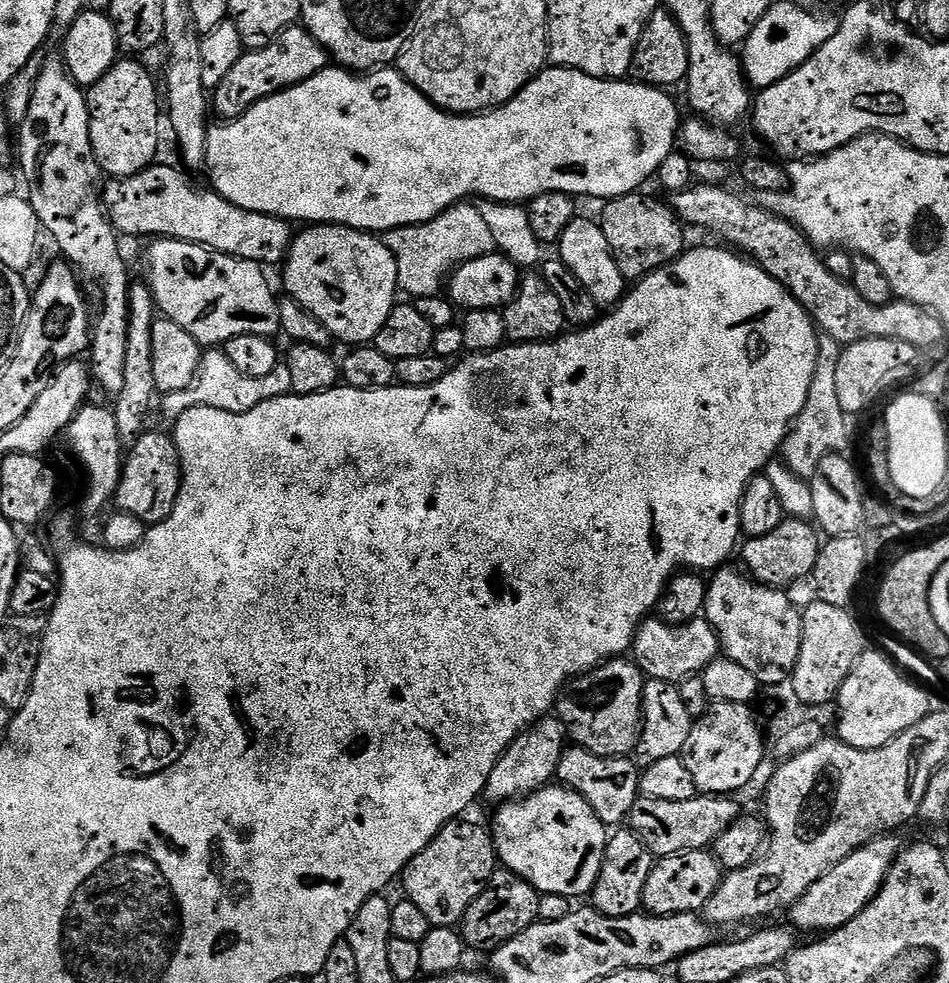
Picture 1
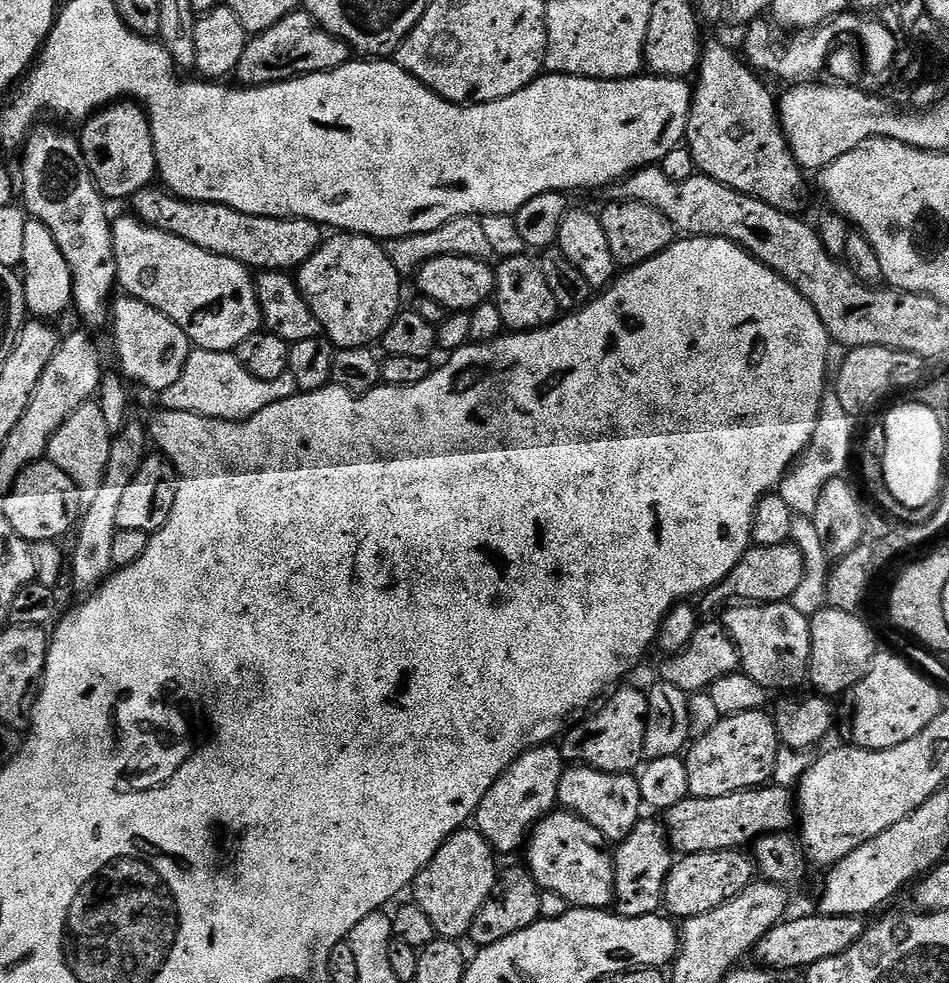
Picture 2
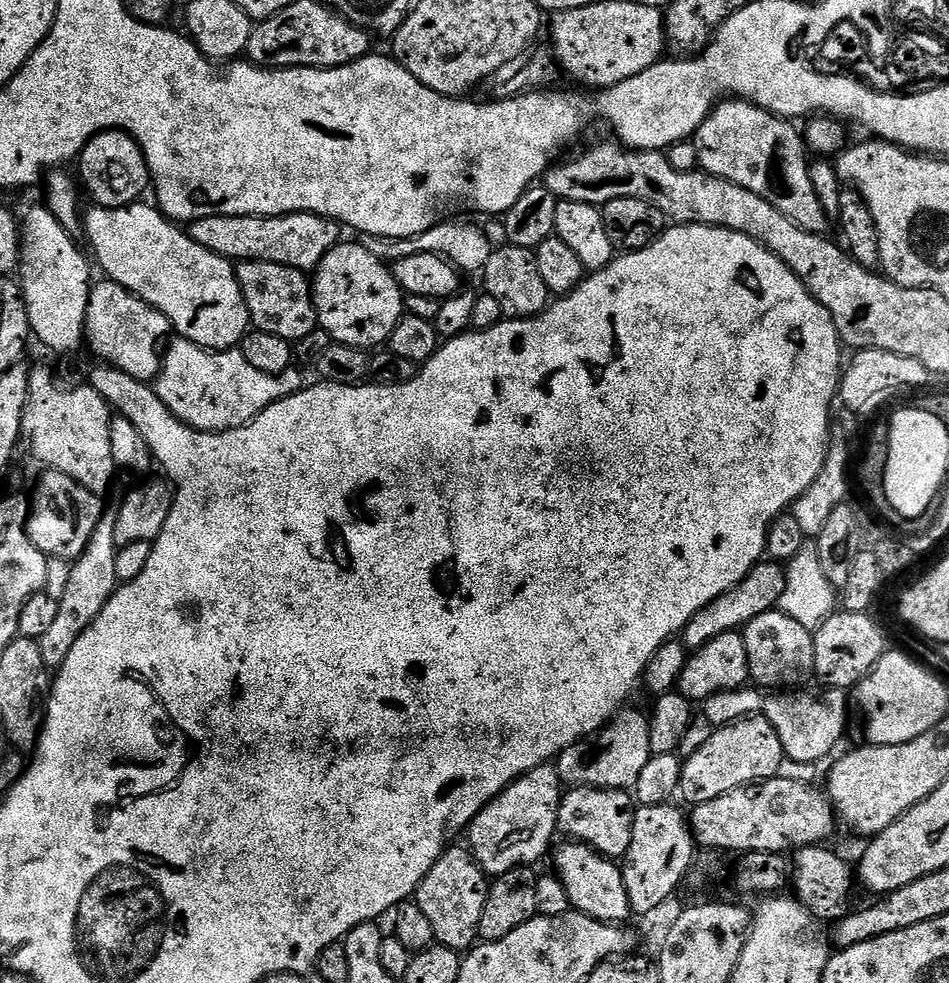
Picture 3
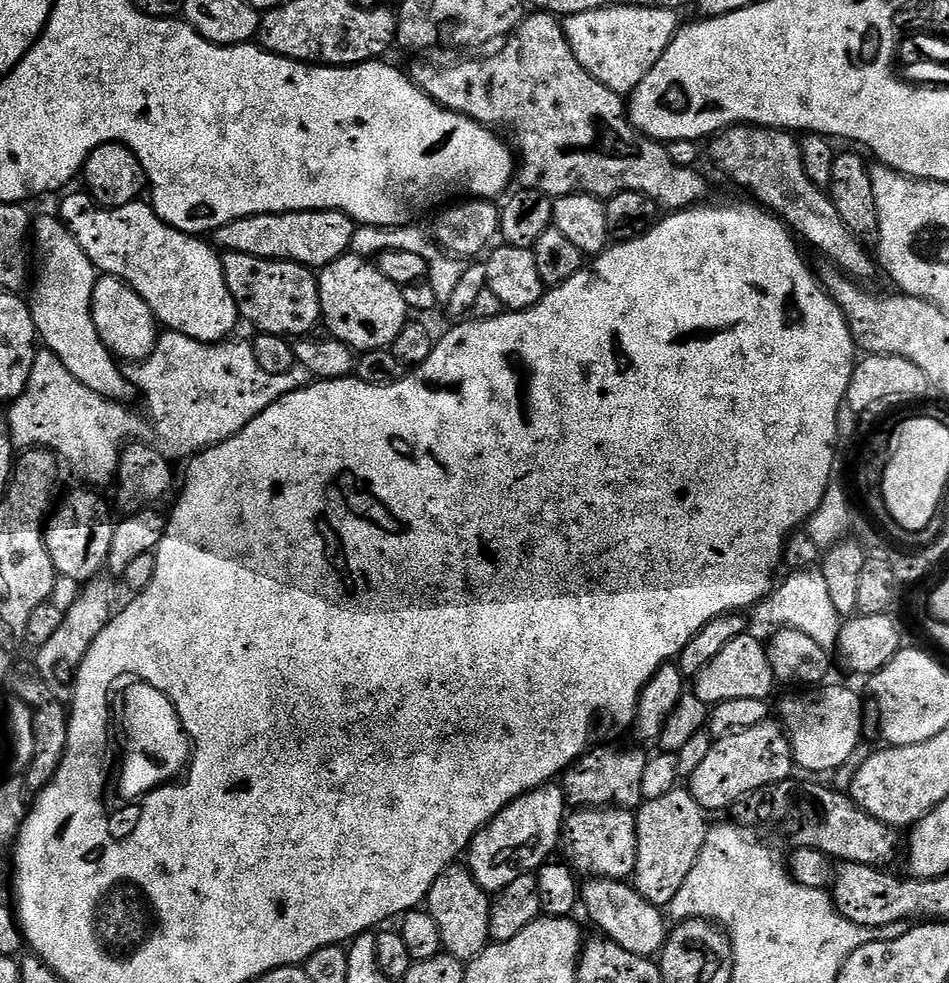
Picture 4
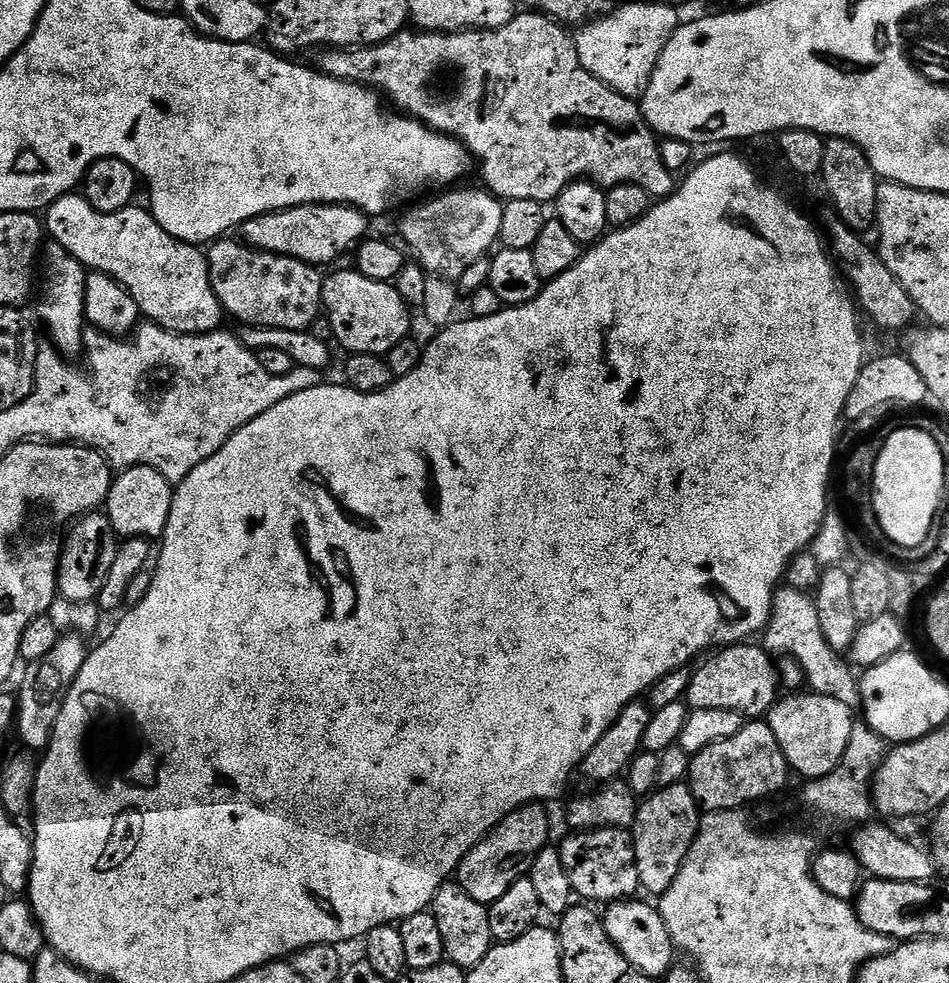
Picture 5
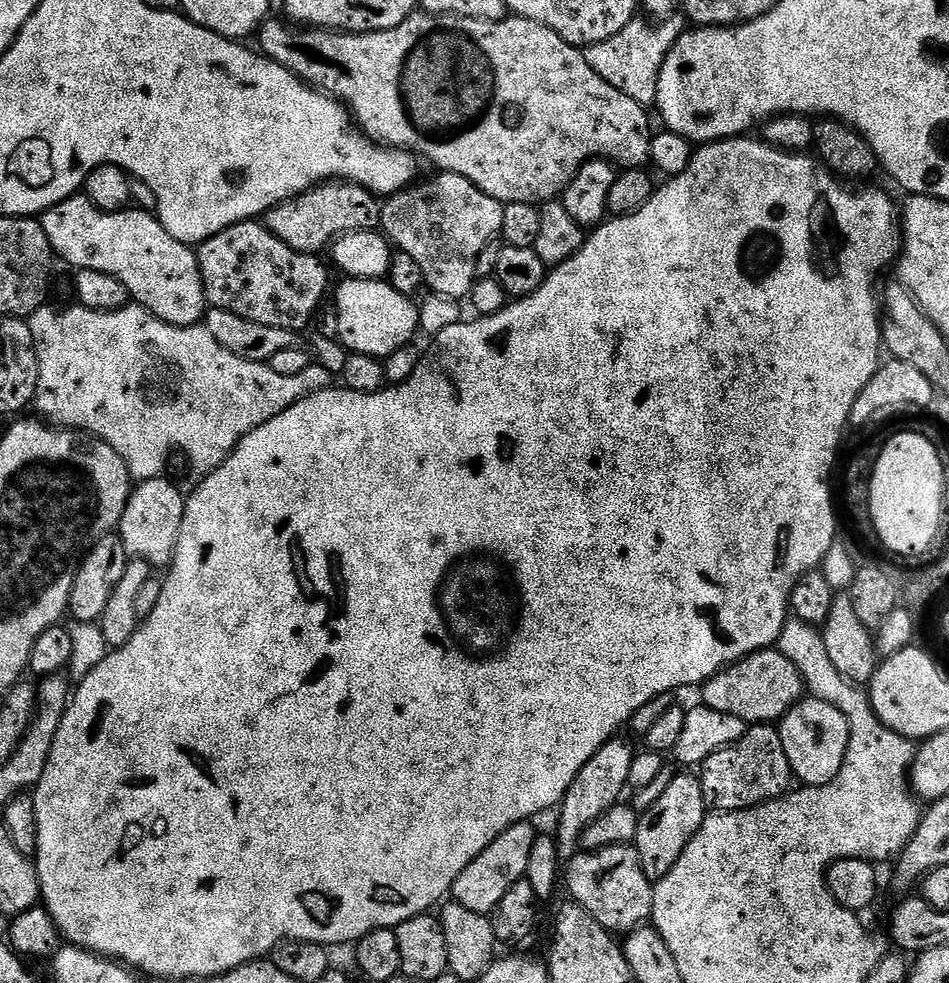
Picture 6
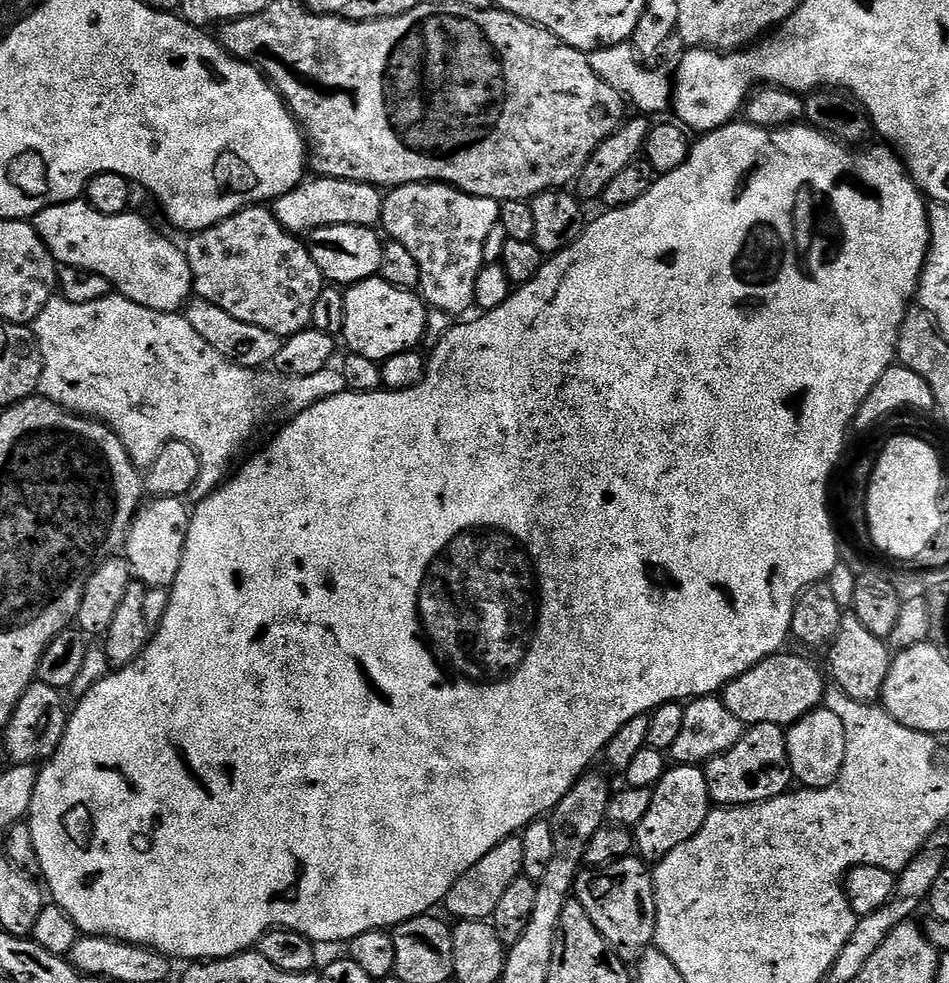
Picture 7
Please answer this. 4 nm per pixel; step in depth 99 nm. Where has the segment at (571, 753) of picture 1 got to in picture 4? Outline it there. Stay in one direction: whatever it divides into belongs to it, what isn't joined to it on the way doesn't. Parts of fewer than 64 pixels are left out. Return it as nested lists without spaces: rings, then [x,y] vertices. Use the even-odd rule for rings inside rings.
[[[582,808],[569,811],[560,831],[560,848],[563,859],[581,877],[627,881],[636,868],[638,856],[635,811],[626,808]]]

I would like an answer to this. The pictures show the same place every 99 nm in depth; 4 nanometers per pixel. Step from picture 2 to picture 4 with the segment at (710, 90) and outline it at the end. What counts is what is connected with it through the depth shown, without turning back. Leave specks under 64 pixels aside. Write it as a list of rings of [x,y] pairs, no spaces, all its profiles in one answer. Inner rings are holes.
[[[738,124],[730,128],[717,132],[711,137],[712,144],[712,160],[737,184],[740,188],[745,188],[749,192],[753,201],[759,202],[767,211],[775,214],[779,219],[783,220],[785,225],[801,241],[812,244],[812,248],[816,252],[821,252],[825,256],[827,263],[831,267],[839,268],[841,272],[850,280],[857,282],[868,282],[864,280],[872,280],[878,273],[878,264],[867,247],[861,244],[858,238],[854,238],[854,234],[850,234],[850,230],[846,226],[846,222],[842,222],[842,218],[838,215],[838,210],[834,210],[832,205],[832,197],[827,191],[818,186],[814,186],[814,182],[810,182],[810,178],[806,174],[806,166],[802,166],[802,150],[800,149],[800,141],[793,133],[778,128],[758,128],[755,124]]]

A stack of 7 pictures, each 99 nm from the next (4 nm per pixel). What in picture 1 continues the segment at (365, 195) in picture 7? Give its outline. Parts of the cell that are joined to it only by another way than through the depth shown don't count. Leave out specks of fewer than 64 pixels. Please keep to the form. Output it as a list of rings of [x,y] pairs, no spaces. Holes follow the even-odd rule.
[[[153,163],[151,168],[142,170],[133,176],[112,178],[103,185],[102,199],[104,210],[117,233],[128,236],[148,236],[147,238],[163,238],[165,240],[181,240],[197,244],[203,248],[211,248],[234,258],[249,260],[261,266],[279,265],[288,255],[288,247],[294,239],[294,228],[287,220],[270,214],[258,214],[254,210],[242,210],[242,206],[234,206],[226,198],[222,198],[215,190],[203,192],[195,188],[179,167],[171,168],[168,164]]]

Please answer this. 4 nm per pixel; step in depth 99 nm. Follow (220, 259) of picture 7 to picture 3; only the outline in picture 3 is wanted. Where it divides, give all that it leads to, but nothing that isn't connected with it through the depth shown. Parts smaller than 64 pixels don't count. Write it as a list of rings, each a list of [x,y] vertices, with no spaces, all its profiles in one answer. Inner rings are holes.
[[[242,260],[235,265],[235,269],[248,318],[255,331],[295,342],[306,338],[306,334],[317,328],[316,302],[312,298],[312,286],[305,273],[265,260]]]

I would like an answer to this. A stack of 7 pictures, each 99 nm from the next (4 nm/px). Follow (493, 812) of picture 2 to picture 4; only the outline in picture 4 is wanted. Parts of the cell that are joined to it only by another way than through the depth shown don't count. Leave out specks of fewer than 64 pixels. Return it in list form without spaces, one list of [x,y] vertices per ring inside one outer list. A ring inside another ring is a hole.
[[[556,782],[530,790],[507,804],[490,823],[476,833],[468,845],[466,867],[478,886],[482,886],[489,894],[495,894],[510,886],[514,878],[533,875],[555,853],[552,851],[560,848],[560,831],[565,815],[564,790]]]

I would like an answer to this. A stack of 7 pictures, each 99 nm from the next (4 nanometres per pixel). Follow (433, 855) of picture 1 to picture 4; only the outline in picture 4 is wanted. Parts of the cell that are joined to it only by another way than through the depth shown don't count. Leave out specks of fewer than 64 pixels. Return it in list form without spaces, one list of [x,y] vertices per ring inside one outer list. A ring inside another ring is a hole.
[[[464,866],[447,868],[430,886],[426,901],[426,910],[438,922],[438,930],[442,930],[443,951],[449,956],[465,962],[471,962],[475,956],[481,956],[490,941],[490,906],[489,893],[472,877]]]

